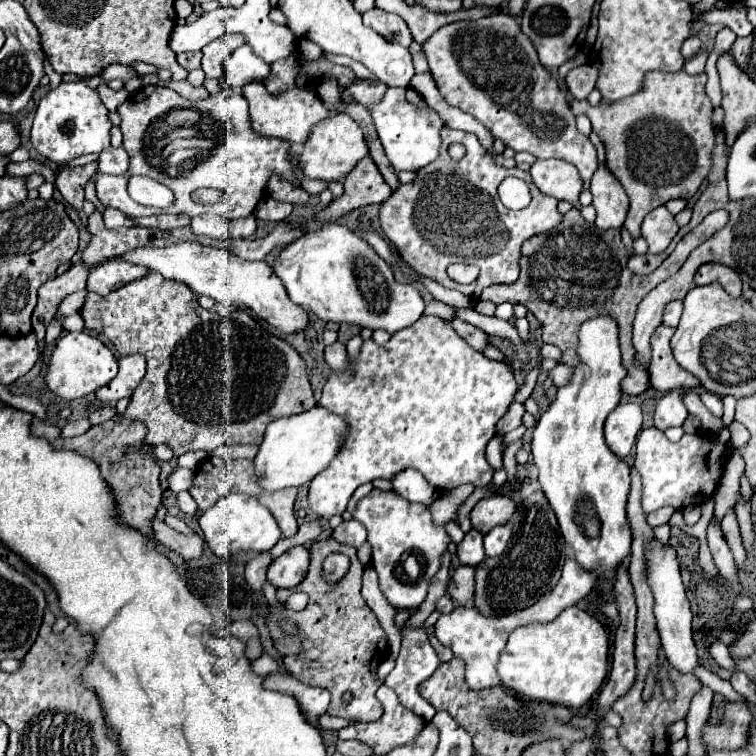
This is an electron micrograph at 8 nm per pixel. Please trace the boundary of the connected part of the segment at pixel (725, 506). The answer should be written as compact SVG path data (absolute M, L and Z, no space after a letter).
M733 453L731 459L727 459L725 465L725 473L719 481L719 487L713 495L715 499L715 523L721 525L721 519L725 517L725 513L735 505L737 495L739 495L739 481L743 475L743 459L739 453Z

